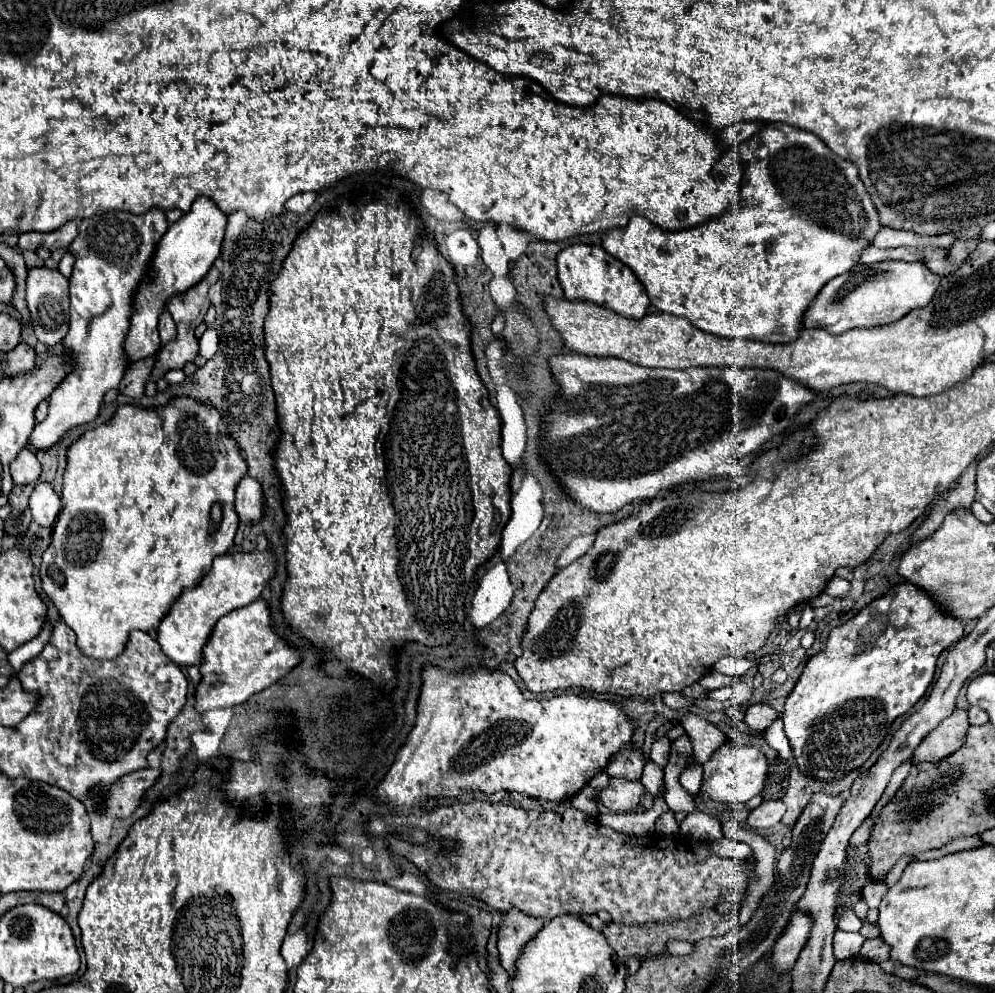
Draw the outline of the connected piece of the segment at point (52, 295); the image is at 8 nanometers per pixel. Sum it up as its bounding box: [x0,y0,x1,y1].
[27,266,69,346]

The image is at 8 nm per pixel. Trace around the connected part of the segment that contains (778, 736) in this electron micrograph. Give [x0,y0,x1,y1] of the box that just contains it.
[764,718,793,761]

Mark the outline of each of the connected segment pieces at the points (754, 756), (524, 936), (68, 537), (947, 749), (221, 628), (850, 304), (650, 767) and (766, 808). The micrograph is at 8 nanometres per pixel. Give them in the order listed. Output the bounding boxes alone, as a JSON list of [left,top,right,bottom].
[[701,744,767,804],[497,908,535,972],[41,398,247,658],[913,710,969,764],[195,598,303,714],[803,260,941,334],[641,761,664,799],[747,800,785,830]]

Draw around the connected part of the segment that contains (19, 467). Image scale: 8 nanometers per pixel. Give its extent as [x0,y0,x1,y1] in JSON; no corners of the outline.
[11,448,41,484]

